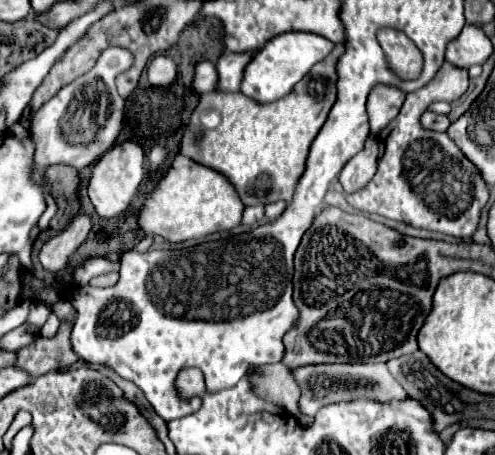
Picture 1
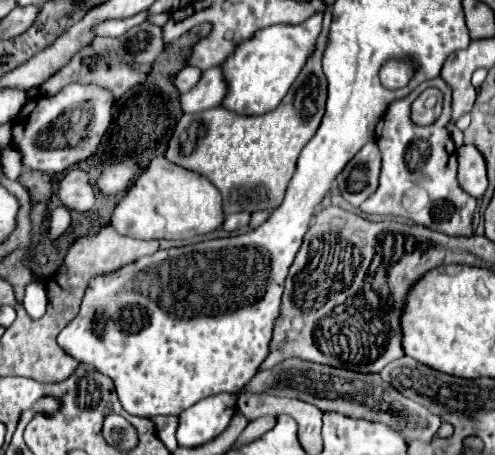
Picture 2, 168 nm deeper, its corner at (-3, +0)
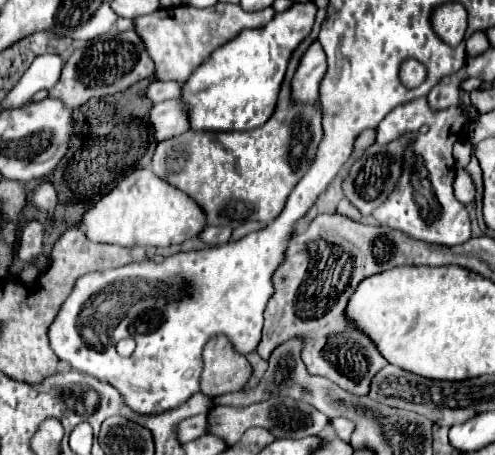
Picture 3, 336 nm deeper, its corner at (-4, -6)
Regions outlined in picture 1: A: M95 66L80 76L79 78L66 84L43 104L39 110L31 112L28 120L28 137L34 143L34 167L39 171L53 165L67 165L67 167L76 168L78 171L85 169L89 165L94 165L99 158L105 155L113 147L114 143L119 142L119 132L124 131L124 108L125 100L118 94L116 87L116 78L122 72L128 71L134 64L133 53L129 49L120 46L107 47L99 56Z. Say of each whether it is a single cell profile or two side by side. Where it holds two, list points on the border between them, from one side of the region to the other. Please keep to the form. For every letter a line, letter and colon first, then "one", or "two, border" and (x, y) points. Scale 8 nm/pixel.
A: one

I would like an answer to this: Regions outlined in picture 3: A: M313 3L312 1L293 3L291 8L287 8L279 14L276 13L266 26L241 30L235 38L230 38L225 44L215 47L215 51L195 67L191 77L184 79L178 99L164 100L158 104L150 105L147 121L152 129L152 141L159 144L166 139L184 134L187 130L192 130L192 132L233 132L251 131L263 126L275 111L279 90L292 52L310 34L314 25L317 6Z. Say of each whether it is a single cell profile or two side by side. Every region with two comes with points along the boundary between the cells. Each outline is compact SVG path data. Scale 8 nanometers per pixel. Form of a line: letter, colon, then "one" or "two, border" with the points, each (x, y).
A: two, border (179, 98), (187, 116), (188, 129)

